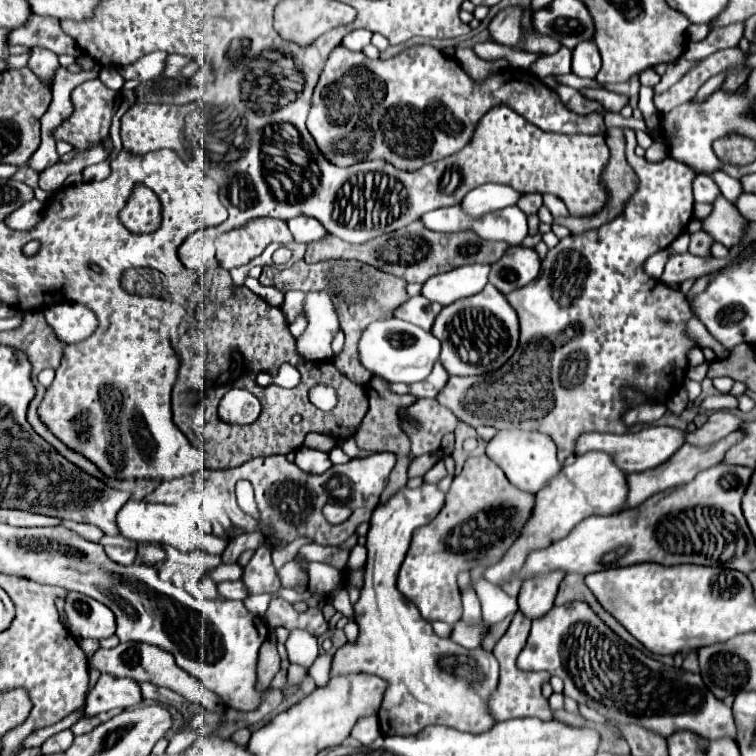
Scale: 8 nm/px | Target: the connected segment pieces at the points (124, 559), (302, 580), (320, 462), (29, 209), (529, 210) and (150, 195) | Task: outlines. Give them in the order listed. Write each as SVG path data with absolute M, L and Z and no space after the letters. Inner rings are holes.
M106 546L104 550L110 556L110 560L114 560L118 564L136 564L136 560L138 560L138 550L126 550L120 546Z
M286 562L276 574L278 574L280 584L282 584L284 588L292 588L292 586L296 586L296 584L306 584L306 582L308 582L308 574L304 574L304 572L298 568L298 564L294 564L294 562Z
M306 446L298 448L294 462L296 462L298 468L302 468L304 472L310 472L310 474L322 474L332 466L326 452L312 450L312 448L306 448Z
M32 200L30 204L24 204L16 212L12 212L4 224L12 230L32 230L38 226L38 222L44 218L44 204L38 200Z
M522 194L522 198L516 204L524 214L536 214L538 208L542 206L542 196L540 194Z
M137 184L127 204L120 210L120 220L133 233L155 232L155 224L148 224L147 219L153 223L156 219L162 221L161 203L151 189L143 184Z

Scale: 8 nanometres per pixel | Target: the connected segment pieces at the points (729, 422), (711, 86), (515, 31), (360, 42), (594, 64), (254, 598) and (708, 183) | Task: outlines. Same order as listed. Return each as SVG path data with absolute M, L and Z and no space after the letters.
M716 410L710 414L708 422L698 428L696 432L688 432L688 444L710 444L716 440L722 440L730 432L738 430L742 426L742 420L730 412L730 410Z
M720 72L720 74L716 74L714 78L710 78L700 90L698 90L698 94L696 94L696 98L694 100L704 100L706 96L710 96L710 92L712 90L718 90L720 86L722 86L722 82L726 80L726 72Z
M500 10L492 18L488 32L494 42L504 44L504 46L516 46L524 34L522 16L504 16L504 10Z
M354 30L350 34L344 36L342 44L348 48L348 50L362 50L364 46L368 46L372 40L372 34L368 30Z
M594 42L578 44L572 50L572 72L580 78L594 78L600 70L600 52Z
M265 593L261 595L251 595L243 602L250 612L256 616L263 617L272 598L272 595Z
M698 174L694 178L694 202L704 202L704 204L714 204L716 198L720 196L720 188L718 184L706 176L706 174Z

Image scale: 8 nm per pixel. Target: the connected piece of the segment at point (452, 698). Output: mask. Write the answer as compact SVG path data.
M422 484L418 488L404 486L388 502L380 504L374 510L366 542L368 562L364 574L364 588L360 592L360 600L354 604L354 620L360 626L360 636L356 644L344 644L342 648L338 648L338 652L332 658L330 676L366 672L386 680L388 686L384 692L382 708L378 710L378 720L384 734L412 736L422 732L430 724L458 728L460 732L486 732L486 728L494 724L494 720L490 720L490 714L486 712L486 696L498 684L498 660L494 658L494 654L482 648L466 650L464 646L452 640L438 638L430 622L422 620L418 608L410 600L406 600L396 588L398 568L408 552L414 530L430 524L436 518L436 514L442 510L444 496L446 494L438 488L438 484Z

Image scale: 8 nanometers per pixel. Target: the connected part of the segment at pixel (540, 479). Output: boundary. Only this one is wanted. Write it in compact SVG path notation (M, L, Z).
M500 430L486 448L486 454L504 470L506 478L520 490L536 494L562 470L556 456L556 444L546 434L524 432L524 430Z

